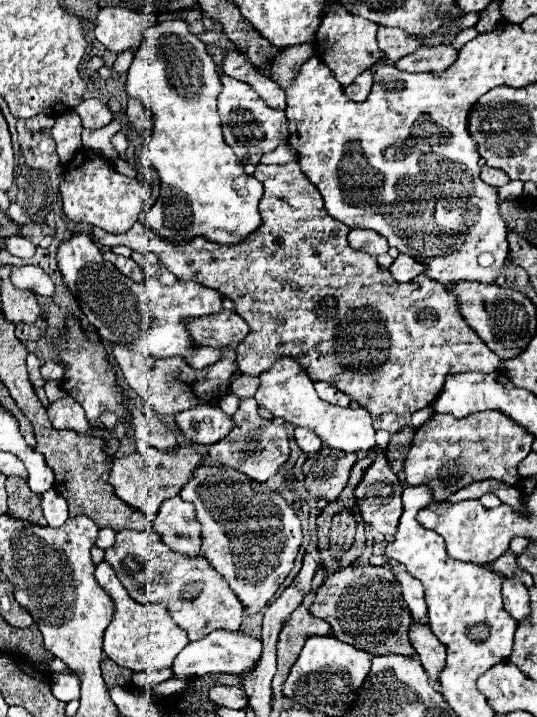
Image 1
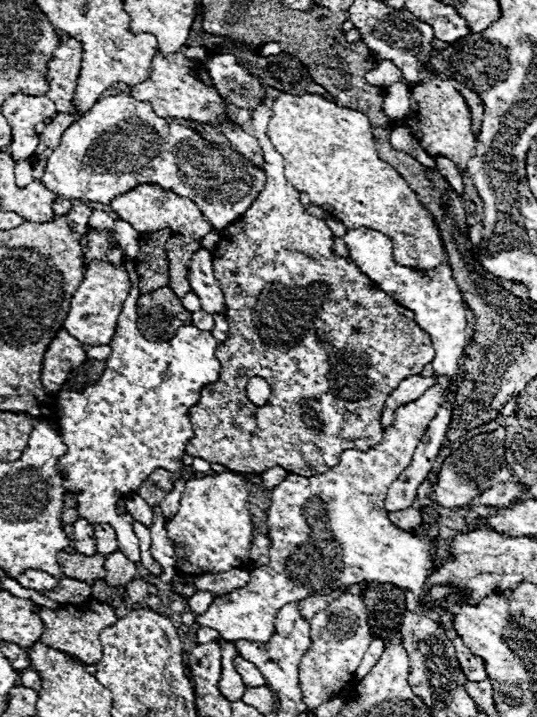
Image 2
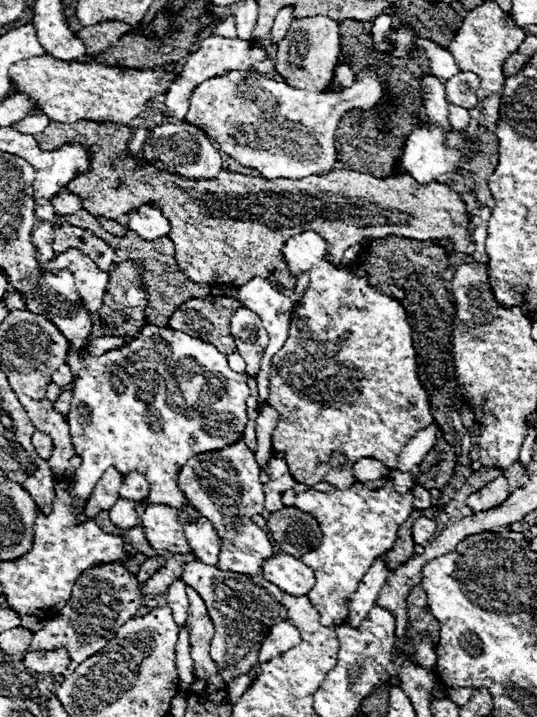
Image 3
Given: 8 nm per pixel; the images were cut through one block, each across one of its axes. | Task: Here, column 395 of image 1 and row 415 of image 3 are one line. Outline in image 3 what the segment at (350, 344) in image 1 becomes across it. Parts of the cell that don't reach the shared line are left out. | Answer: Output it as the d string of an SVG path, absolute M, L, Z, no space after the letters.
M306 230L298 236L292 236L290 240L284 242L282 248L282 256L284 262L288 266L288 272L298 280L302 274L310 276L310 284L308 288L302 292L302 300L294 306L292 312L292 322L290 322L290 332L286 338L286 344L282 350L278 350L272 356L272 368L270 368L270 400L268 404L282 416L272 432L272 448L274 452L282 452L286 458L286 464L292 472L292 476L296 478L296 482L304 484L304 486L314 486L316 482L328 482L338 490L346 490L350 488L356 478L352 474L352 466L360 460L360 458L376 458L382 460L382 464L386 464L388 468L394 468L398 464L398 454L402 452L404 444L422 428L426 428L428 424L434 422L432 418L432 410L430 410L430 400L428 400L428 392L422 386L422 382L418 380L418 366L416 366L416 352L412 346L412 326L406 318L406 310L402 308L402 304L396 298L390 298L382 292L378 292L374 286L368 284L368 276L356 276L354 272L350 272L346 266L342 264L332 264L326 258L326 240L320 238L316 232Z

